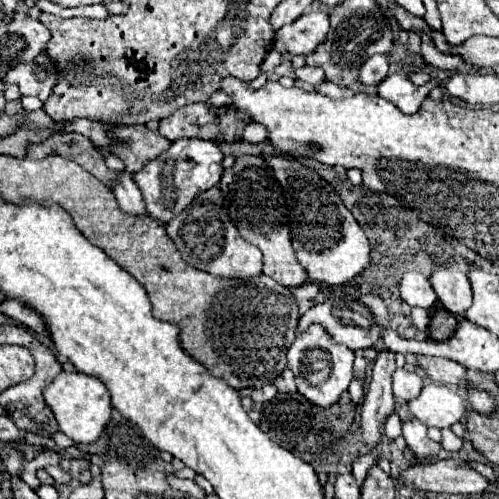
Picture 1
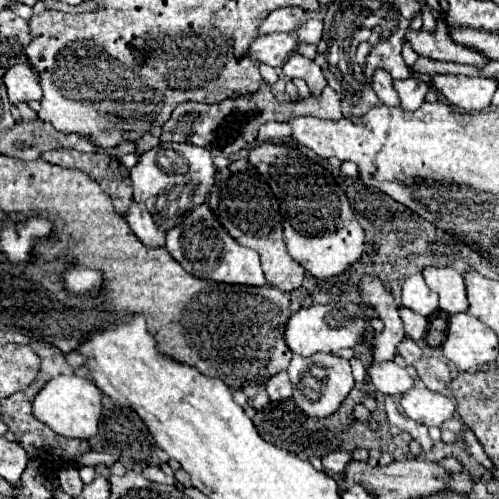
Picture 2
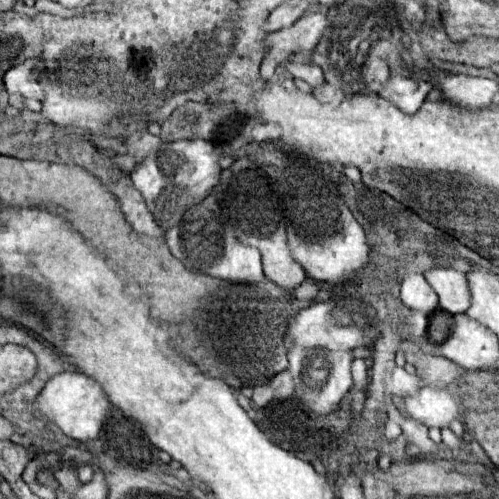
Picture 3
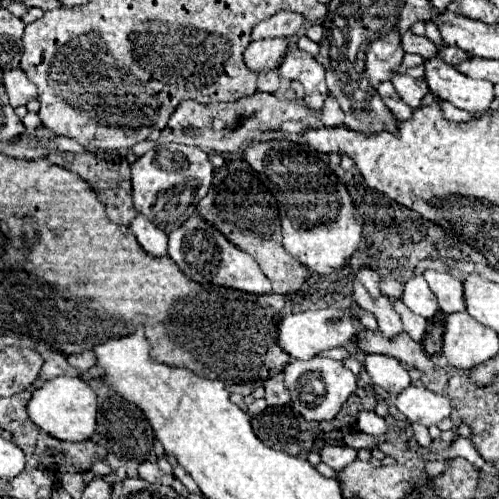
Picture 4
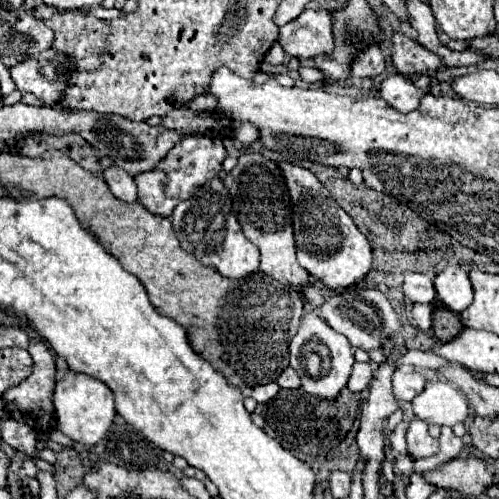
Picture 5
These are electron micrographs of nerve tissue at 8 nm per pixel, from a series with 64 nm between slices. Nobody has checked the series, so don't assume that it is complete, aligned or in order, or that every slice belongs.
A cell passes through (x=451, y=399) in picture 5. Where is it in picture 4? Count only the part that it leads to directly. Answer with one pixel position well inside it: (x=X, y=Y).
(x=418, y=404)

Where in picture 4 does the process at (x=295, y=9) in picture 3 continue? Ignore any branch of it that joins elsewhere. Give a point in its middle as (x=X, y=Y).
(x=285, y=24)

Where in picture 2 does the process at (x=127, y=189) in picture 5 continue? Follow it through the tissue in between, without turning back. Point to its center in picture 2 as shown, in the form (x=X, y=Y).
(x=143, y=226)

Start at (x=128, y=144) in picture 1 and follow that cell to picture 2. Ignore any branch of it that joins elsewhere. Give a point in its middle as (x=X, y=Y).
(x=148, y=142)

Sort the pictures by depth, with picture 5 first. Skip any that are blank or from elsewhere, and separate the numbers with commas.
5, 1, 3, 2, 4

